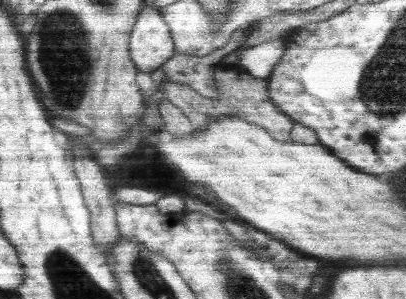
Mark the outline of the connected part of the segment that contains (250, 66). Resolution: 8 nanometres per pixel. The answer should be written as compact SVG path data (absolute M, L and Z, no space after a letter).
M282 37L253 47L239 47L240 68L253 78L268 78L285 50L287 45Z

